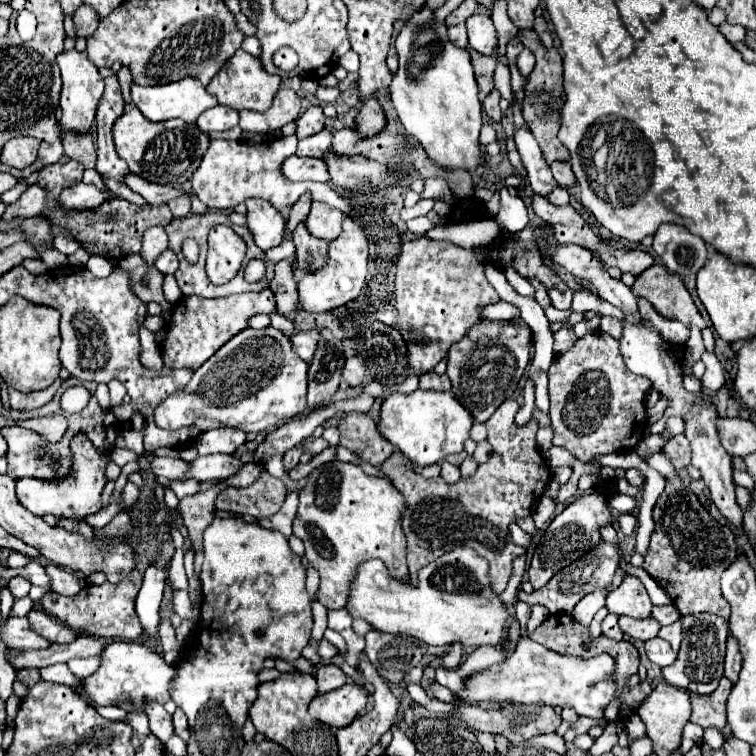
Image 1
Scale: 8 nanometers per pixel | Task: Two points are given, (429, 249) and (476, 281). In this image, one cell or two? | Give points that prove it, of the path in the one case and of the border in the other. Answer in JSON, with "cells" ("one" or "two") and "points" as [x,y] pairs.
{"cells":"one","points":[[463,274]]}

